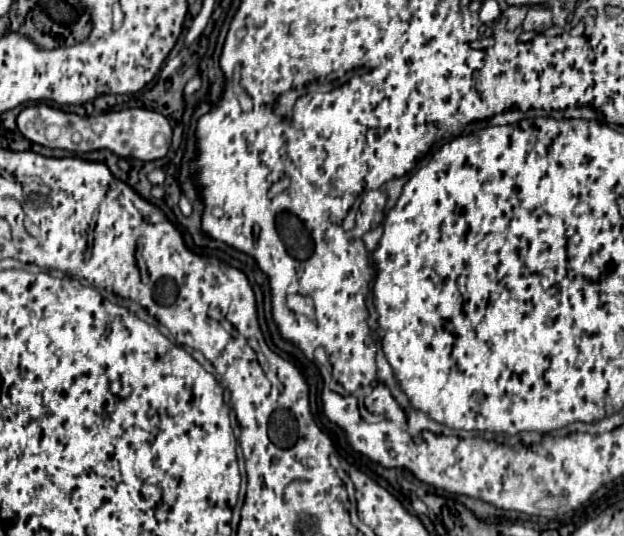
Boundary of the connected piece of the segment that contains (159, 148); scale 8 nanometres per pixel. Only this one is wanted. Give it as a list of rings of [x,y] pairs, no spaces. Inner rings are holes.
[[[28,105],[18,115],[20,133],[32,143],[50,149],[68,149],[76,153],[110,149],[120,157],[134,157],[140,161],[154,161],[168,153],[172,145],[172,127],[168,119],[152,109],[110,110],[96,117],[80,117],[76,113],[66,113],[50,105]]]

